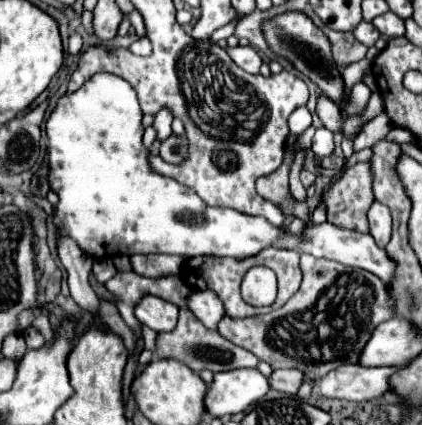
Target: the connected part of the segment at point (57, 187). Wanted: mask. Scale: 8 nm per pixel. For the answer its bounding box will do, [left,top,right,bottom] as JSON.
[47,73,395,281]

